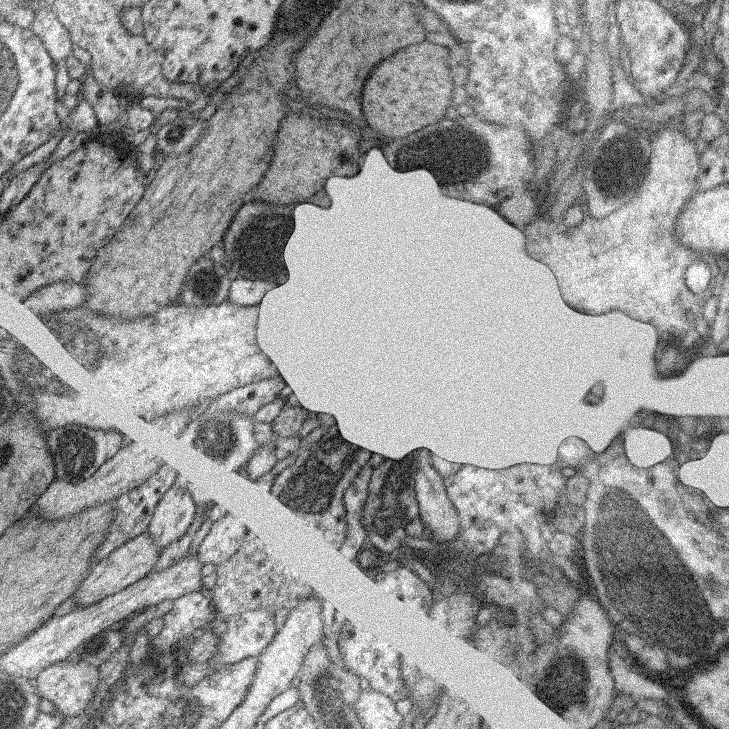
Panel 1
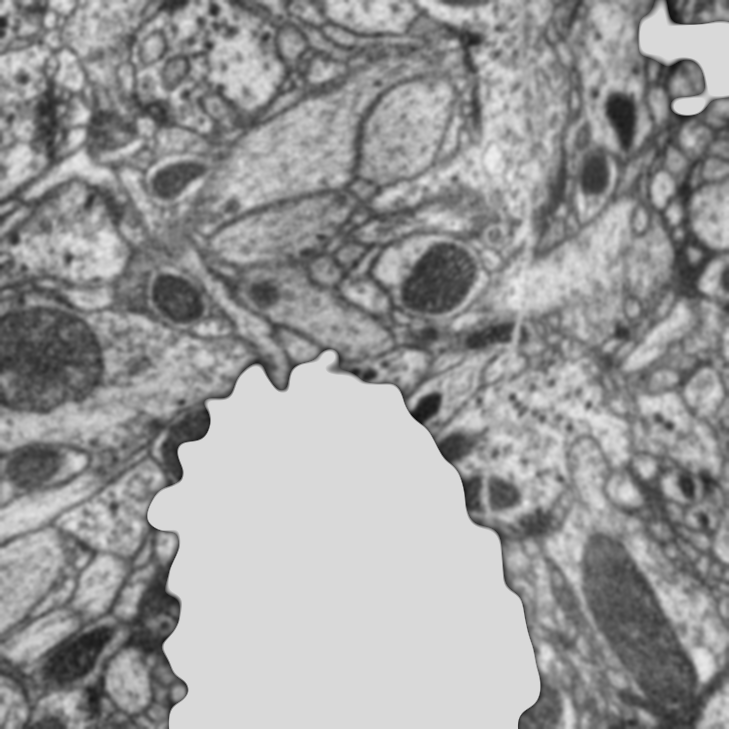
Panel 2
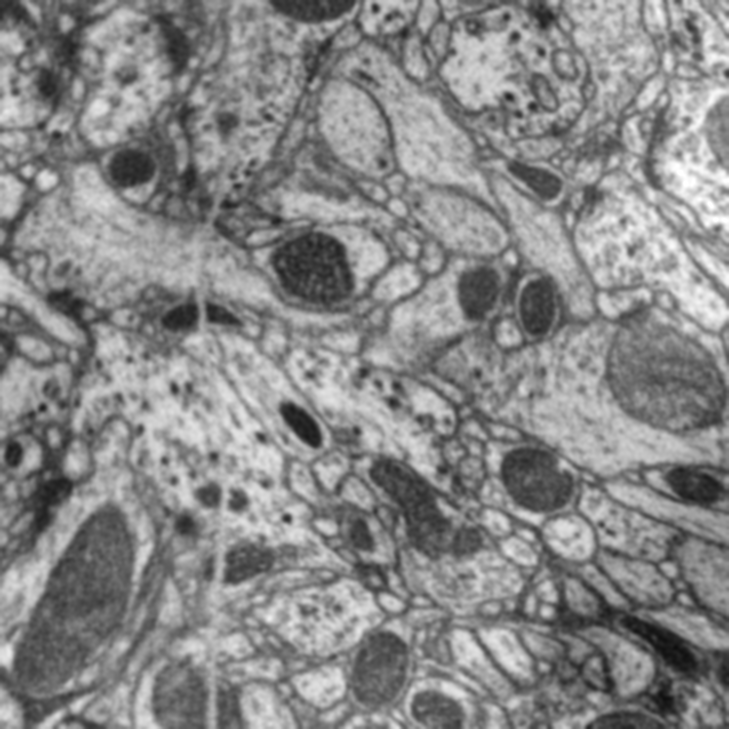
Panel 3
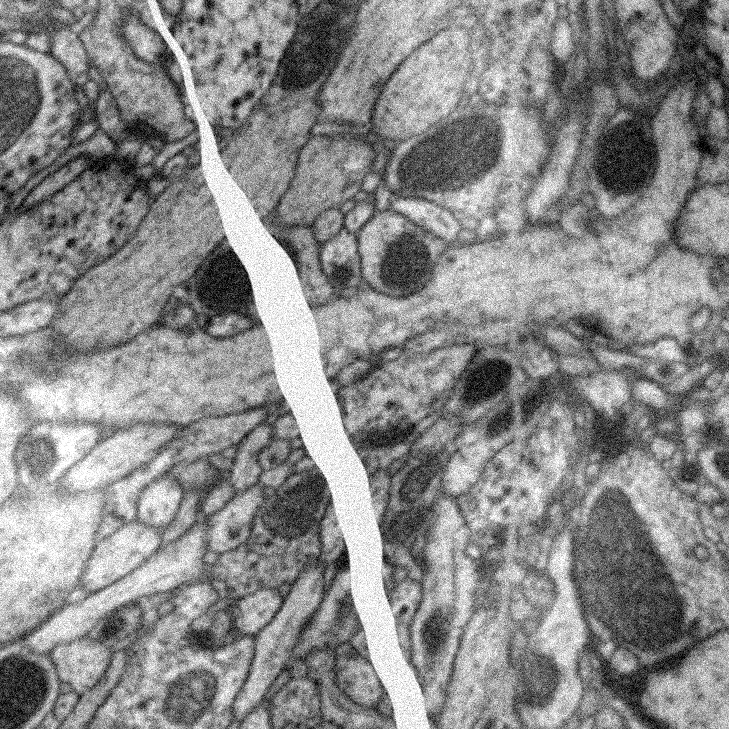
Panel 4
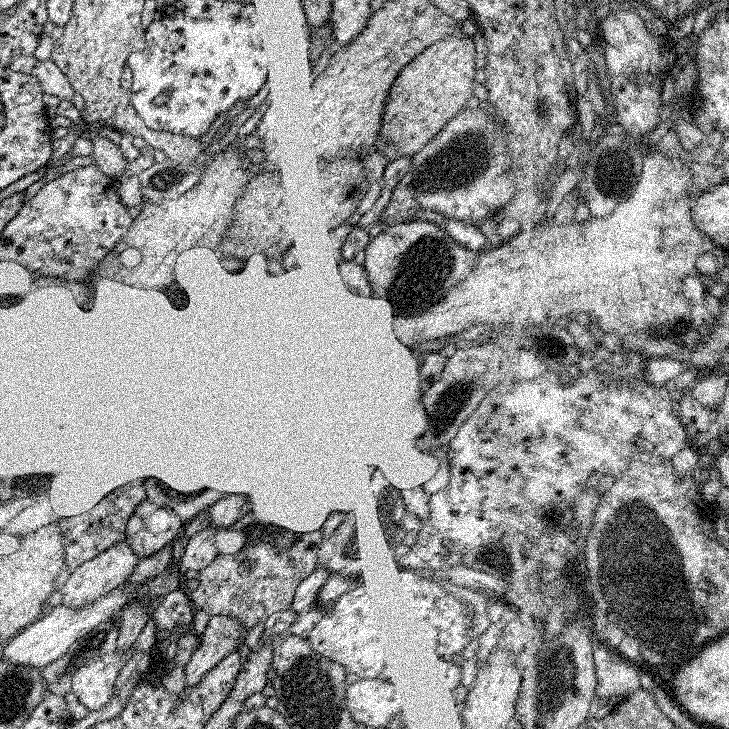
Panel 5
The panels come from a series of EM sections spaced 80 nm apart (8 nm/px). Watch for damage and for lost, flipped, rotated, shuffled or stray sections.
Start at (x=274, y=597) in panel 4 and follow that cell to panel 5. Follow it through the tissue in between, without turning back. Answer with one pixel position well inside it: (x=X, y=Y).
(x=221, y=636)

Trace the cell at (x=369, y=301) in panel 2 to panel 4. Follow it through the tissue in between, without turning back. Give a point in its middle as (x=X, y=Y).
(x=339, y=260)

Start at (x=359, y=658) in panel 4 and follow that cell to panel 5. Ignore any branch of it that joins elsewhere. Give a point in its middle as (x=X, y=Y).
(x=379, y=703)

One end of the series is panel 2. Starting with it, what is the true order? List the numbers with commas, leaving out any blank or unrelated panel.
2, 3, 5, 1, 4

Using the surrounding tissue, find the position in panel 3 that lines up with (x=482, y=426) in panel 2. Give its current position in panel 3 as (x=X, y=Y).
(x=231, y=427)

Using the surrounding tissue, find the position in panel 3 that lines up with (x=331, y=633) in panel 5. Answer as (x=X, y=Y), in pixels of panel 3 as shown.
(x=365, y=612)

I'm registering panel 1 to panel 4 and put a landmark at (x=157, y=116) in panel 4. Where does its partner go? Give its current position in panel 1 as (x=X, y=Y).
(x=143, y=80)

